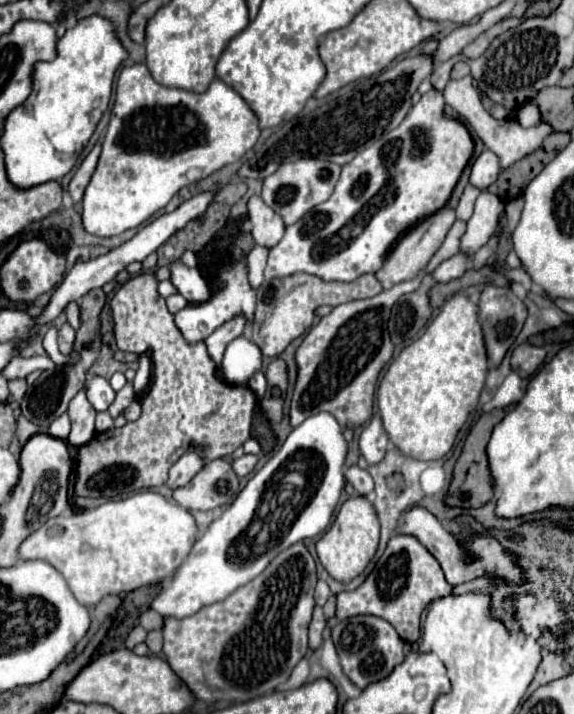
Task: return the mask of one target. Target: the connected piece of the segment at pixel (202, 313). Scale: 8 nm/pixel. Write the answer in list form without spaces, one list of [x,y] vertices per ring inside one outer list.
[[[242,256],[240,260],[234,260],[228,270],[222,270],[220,272],[220,282],[222,282],[222,288],[212,292],[212,296],[206,302],[188,304],[180,312],[176,312],[174,322],[176,322],[178,330],[180,330],[180,334],[186,338],[186,342],[196,344],[196,342],[206,340],[218,326],[222,326],[224,322],[228,322],[228,320],[232,320],[236,316],[246,318],[246,330],[250,330],[252,318],[254,318],[254,308],[256,308],[256,290],[248,282],[246,256]]]

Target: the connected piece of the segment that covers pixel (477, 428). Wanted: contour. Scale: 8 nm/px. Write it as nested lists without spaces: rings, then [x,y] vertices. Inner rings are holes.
[[[492,410],[488,414],[482,414],[480,420],[472,426],[466,442],[464,442],[464,448],[462,448],[462,454],[454,466],[454,474],[452,474],[452,482],[450,482],[450,488],[448,488],[448,494],[444,498],[444,502],[448,506],[458,506],[458,508],[478,508],[478,506],[484,506],[492,496],[492,476],[490,476],[490,468],[488,468],[488,458],[486,458],[486,444],[490,440],[490,434],[492,434],[492,428],[504,418],[504,410]]]

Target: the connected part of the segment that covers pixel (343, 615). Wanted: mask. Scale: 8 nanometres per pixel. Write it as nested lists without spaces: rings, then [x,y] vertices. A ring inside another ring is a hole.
[[[394,534],[388,540],[384,554],[378,558],[376,568],[366,576],[366,580],[350,592],[340,592],[336,596],[336,618],[346,620],[358,614],[372,614],[384,618],[394,626],[404,642],[416,642],[420,636],[420,616],[422,610],[440,596],[448,596],[452,586],[446,582],[438,560],[420,544],[418,538],[408,534]]]

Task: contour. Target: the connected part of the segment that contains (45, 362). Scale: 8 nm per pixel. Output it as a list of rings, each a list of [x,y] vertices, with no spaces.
[[[14,356],[10,360],[10,364],[2,370],[2,374],[10,380],[10,378],[26,378],[28,374],[36,372],[36,370],[48,370],[52,366],[52,360],[48,356]]]

